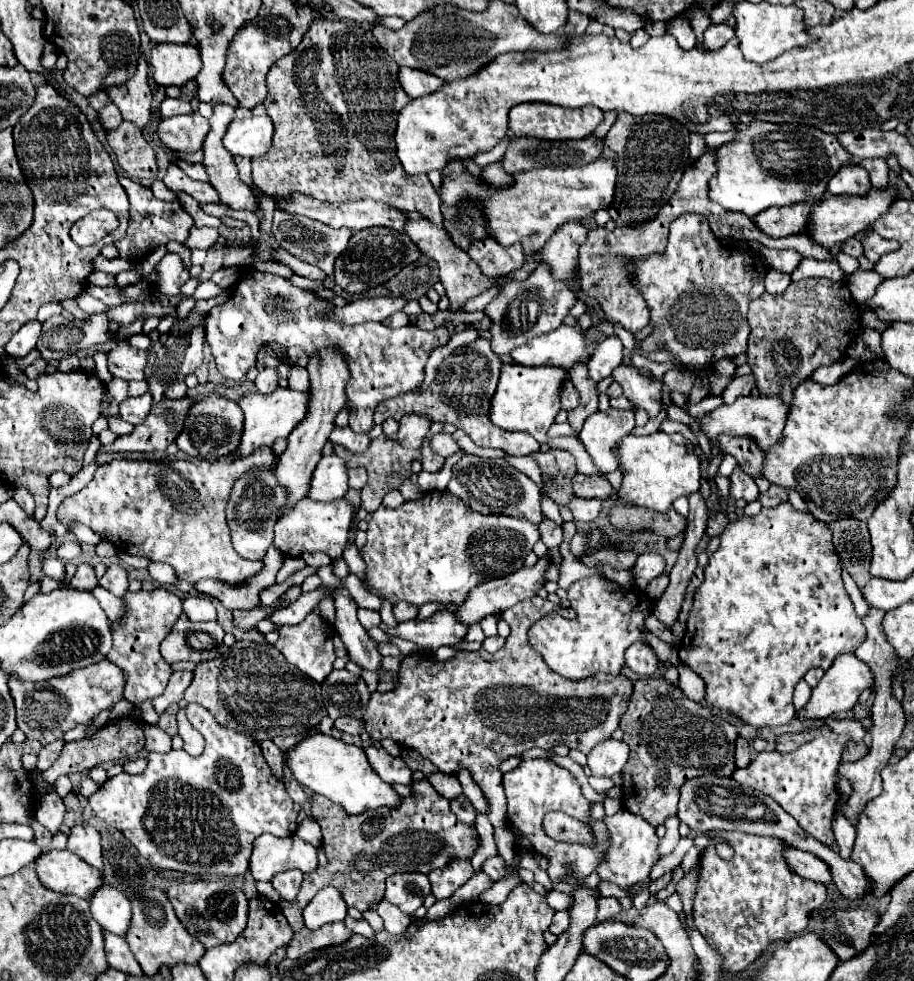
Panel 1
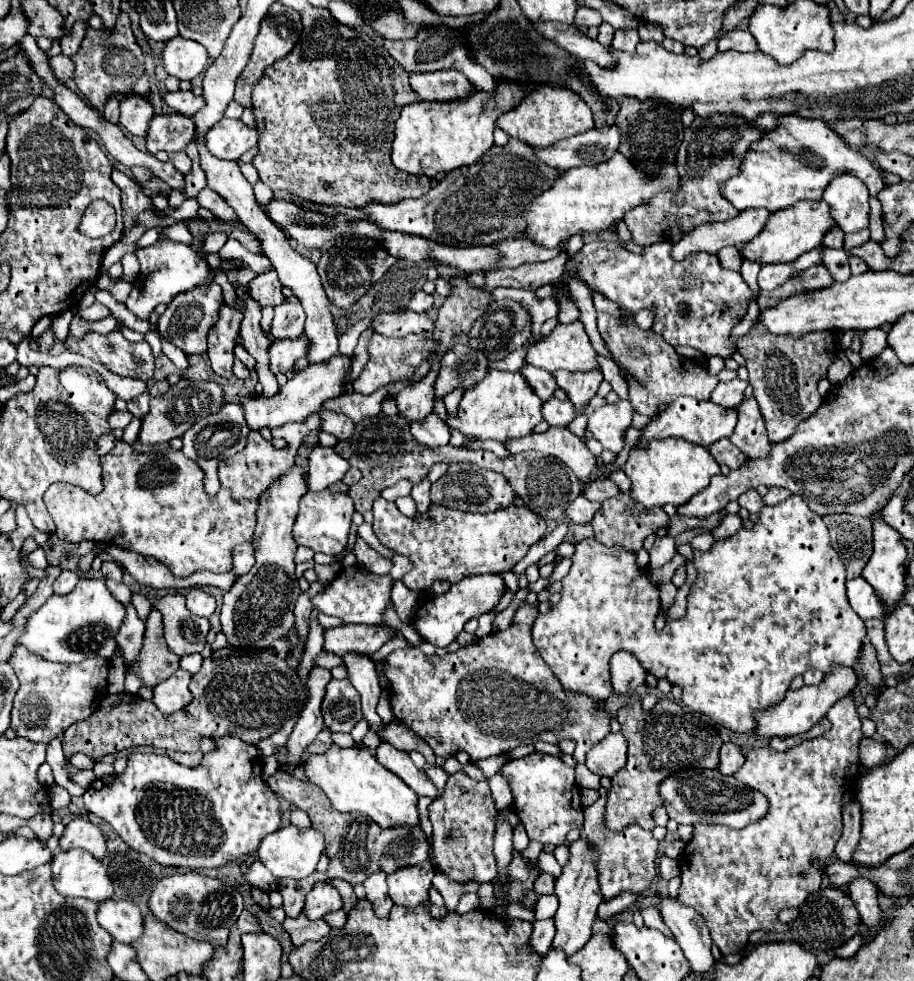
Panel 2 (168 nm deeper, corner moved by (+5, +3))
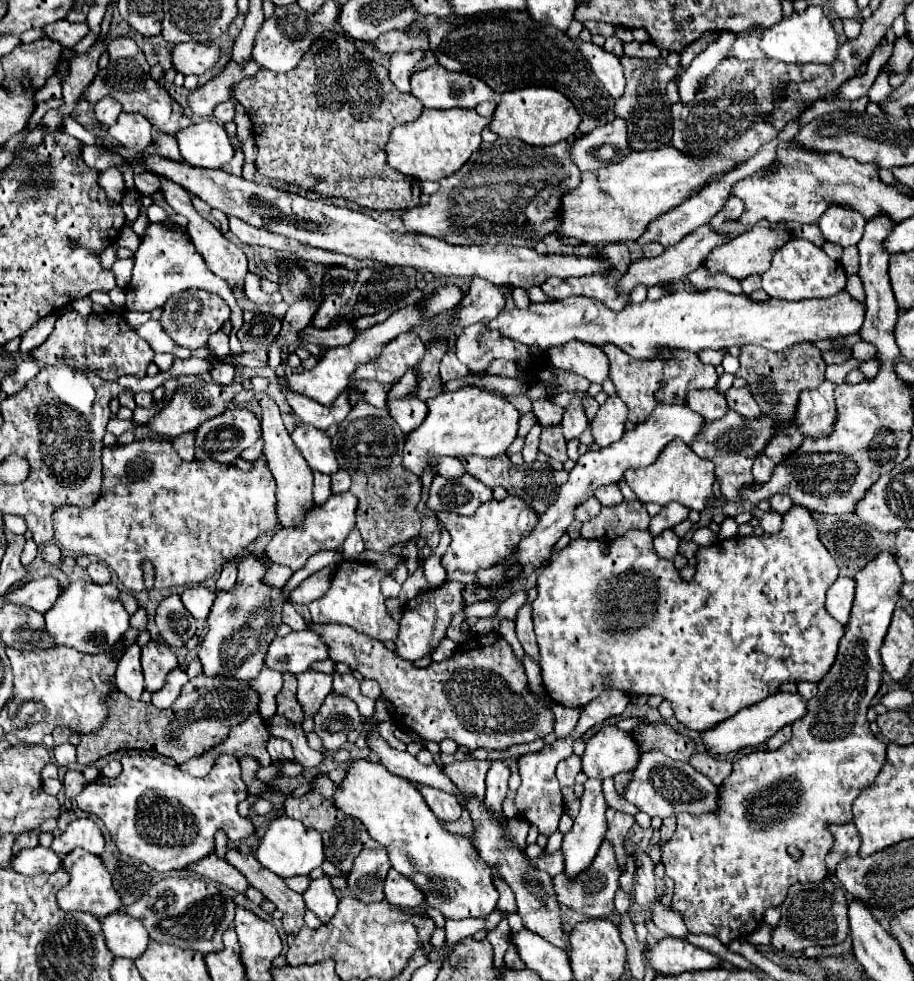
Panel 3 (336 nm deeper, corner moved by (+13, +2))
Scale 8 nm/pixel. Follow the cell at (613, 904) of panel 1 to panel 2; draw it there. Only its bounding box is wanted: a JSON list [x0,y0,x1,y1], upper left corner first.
[598,893,638,921]

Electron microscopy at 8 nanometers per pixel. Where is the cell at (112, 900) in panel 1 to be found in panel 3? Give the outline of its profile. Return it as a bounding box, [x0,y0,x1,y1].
[102,912,148,960]

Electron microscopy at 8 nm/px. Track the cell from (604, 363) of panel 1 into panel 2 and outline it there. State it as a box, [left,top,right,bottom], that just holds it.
[552,369,602,413]

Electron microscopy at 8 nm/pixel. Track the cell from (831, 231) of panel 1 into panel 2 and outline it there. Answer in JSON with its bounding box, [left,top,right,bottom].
[744,201,836,265]

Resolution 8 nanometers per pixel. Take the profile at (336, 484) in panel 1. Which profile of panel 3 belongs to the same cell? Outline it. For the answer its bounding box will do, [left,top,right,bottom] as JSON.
[292,424,338,474]

